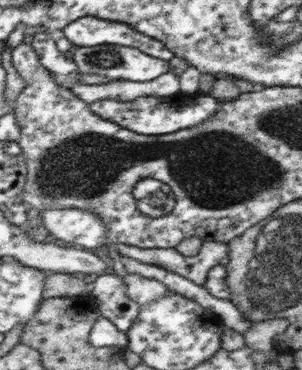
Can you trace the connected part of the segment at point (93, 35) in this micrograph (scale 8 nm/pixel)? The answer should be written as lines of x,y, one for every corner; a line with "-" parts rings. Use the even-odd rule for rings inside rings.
87,16
69,23
64,27
63,32
66,39
77,47
94,47
104,44
135,47
167,62
175,56
161,41
136,31
126,23

